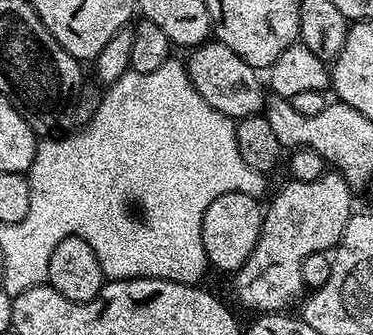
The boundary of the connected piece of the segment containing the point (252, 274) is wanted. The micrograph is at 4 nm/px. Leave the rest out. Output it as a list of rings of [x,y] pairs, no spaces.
[[[328,171],[312,181],[288,180],[286,184],[271,206],[266,206],[263,230],[253,255],[233,274],[236,299],[245,308],[256,309],[254,312],[259,315],[286,310],[286,305],[304,296],[303,257],[334,250],[353,212],[353,187],[341,173]]]

